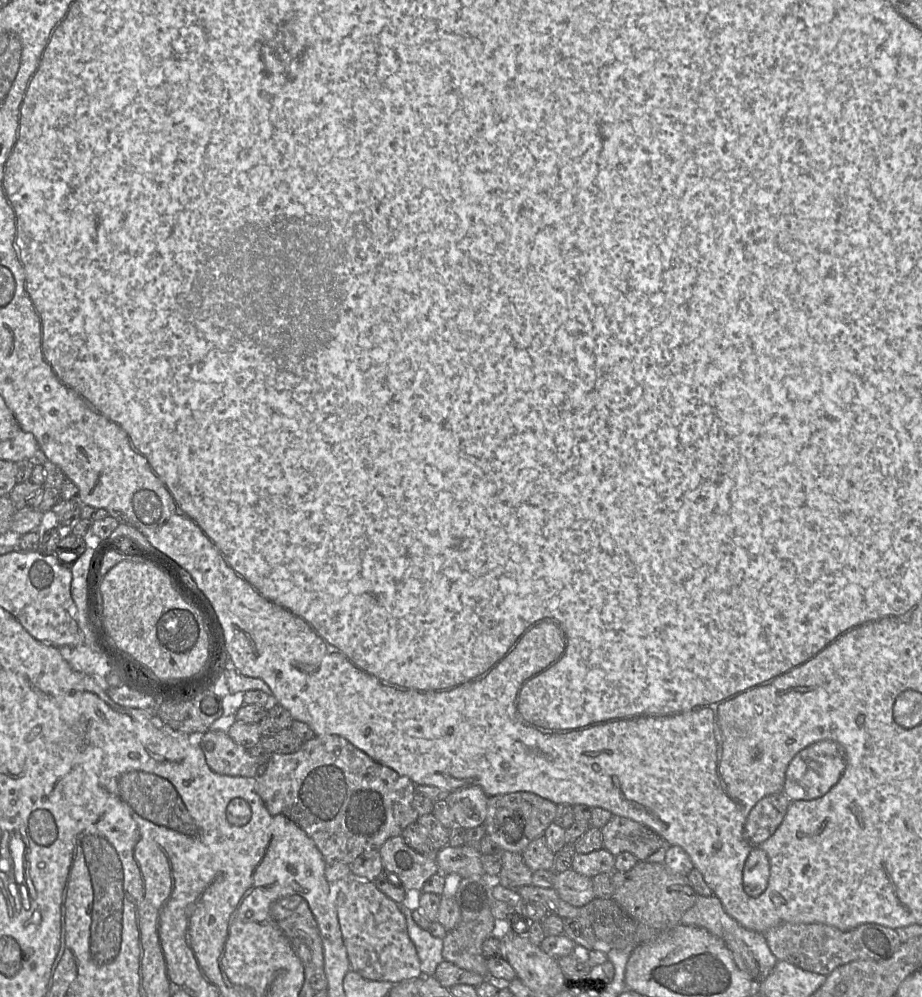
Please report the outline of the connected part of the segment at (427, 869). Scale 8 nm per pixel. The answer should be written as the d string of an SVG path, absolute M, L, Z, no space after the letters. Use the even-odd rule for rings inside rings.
M401 835L386 840L379 853L384 870L396 874L405 891L421 891L424 883L439 872L436 853L427 855L414 851Z

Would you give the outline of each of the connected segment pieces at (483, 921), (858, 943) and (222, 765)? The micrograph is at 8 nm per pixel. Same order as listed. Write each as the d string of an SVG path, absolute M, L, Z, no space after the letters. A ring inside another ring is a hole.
M470 876L461 879L454 895L454 900L460 910L460 920L456 927L442 939L443 959L456 966L479 974L485 980L490 979L490 973L483 955L483 942L493 936L495 918L492 914L492 904L495 901L492 894L492 880L484 876Z
M786 922L768 929L763 935L777 961L785 961L805 971L825 976L850 962L888 959L902 944L895 929L874 923L864 923L842 931L822 923Z
M223 731L205 732L200 741L208 766L216 773L229 776L258 777L258 764L248 750Z

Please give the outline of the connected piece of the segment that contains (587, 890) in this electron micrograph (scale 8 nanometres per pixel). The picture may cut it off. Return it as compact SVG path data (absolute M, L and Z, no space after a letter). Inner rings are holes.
M572 868L556 874L553 888L562 900L575 907L586 905L596 897L591 878Z

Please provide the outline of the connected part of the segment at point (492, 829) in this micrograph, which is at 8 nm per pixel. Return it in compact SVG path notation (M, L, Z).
M513 792L490 796L484 821L486 834L503 852L522 854L536 838L544 835L547 827L554 822L557 804L531 792Z

